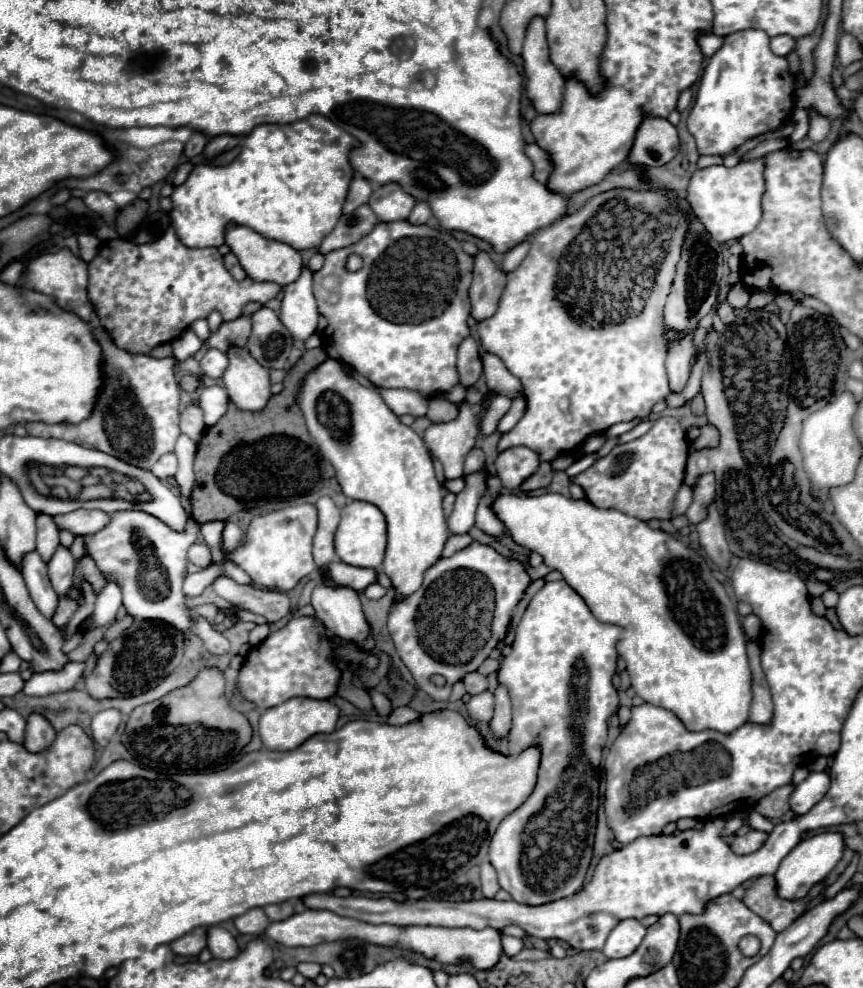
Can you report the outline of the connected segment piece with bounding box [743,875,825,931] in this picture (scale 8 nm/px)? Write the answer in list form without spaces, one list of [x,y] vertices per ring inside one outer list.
[[[767,875],[767,877],[759,877],[751,883],[751,887],[745,891],[743,903],[755,911],[757,915],[761,915],[775,931],[783,931],[785,925],[791,925],[801,913],[805,913],[807,905],[825,889],[823,883],[817,883],[811,887],[811,891],[801,897],[801,899],[789,899],[789,903],[785,899],[781,899],[777,895],[777,887],[775,887],[775,877]]]

